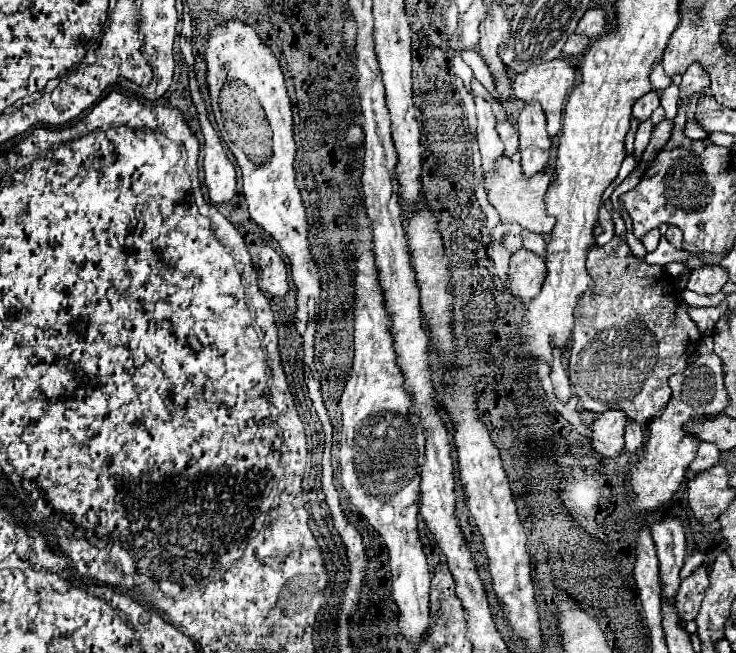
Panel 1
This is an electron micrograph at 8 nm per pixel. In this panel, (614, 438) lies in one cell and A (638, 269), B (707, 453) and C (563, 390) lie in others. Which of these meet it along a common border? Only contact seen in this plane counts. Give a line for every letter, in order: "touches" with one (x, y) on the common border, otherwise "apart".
A: touches (616, 409)
B: apart
C: apart

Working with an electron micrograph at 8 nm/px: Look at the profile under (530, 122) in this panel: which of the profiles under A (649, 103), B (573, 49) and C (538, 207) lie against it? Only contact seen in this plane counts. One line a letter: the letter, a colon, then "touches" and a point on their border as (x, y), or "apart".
A: apart
B: apart
C: touches (533, 175)

